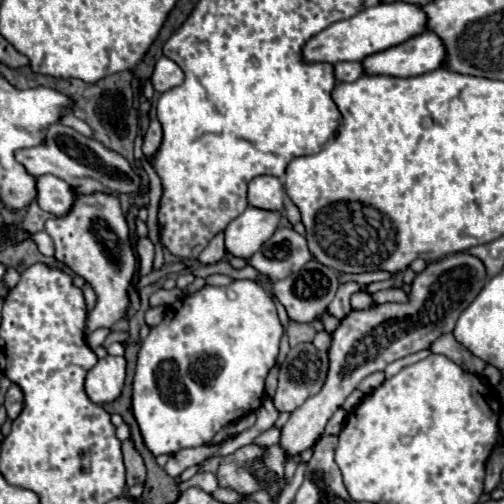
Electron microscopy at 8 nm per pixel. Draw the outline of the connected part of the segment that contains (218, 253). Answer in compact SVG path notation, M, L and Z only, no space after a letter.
M218 234L218 236L214 236L214 238L210 240L208 248L200 254L198 260L200 260L202 264L216 264L216 262L220 262L220 260L224 258L224 254L226 254L226 248L224 248L224 236Z

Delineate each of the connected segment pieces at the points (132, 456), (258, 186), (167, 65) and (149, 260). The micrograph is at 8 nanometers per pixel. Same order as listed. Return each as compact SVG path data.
M130 440L122 442L122 452L124 452L124 464L126 464L126 484L136 486L146 482L146 466L140 458L140 454L134 450Z
M258 176L248 184L248 204L260 210L278 212L284 208L284 186L274 176Z
M164 56L156 62L154 74L152 74L152 86L156 92L162 94L170 88L176 88L182 84L182 80L184 80L184 72L176 62L172 62L170 58L164 58Z
M150 236L136 240L136 252L138 252L138 262L140 262L140 276L150 274L152 264L154 264L154 242L150 240Z

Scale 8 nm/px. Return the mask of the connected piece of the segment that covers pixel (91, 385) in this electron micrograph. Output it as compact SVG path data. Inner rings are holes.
M106 356L86 376L86 394L94 404L114 402L124 386L126 360L124 356Z

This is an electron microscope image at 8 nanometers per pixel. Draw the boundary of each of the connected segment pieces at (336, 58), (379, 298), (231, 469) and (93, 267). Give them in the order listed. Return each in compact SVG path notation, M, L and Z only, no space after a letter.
M392 2L392 4L378 4L374 8L364 8L356 16L348 20L340 20L324 28L320 34L312 36L304 48L302 48L302 60L312 64L312 62L328 62L328 64L338 64L338 62L358 62L374 52L386 50L390 46L396 46L420 32L424 32L426 16L420 10L420 6L406 4L406 2Z
M392 287L374 293L372 295L372 299L377 304L383 304L387 302L405 303L409 300L409 296L403 290Z
M248 444L244 448L236 450L234 454L224 456L222 464L220 464L220 470L218 470L220 486L236 488L242 494L250 494L256 488L260 488L260 484L250 474L252 468L258 468L260 454L262 454L262 450L258 446Z
M76 192L72 212L68 212L68 216L54 216L46 220L46 232L56 246L54 258L90 282L98 296L96 306L88 312L84 336L88 338L94 330L110 328L114 322L122 320L128 308L128 288L136 270L136 256L132 252L130 232L122 214L120 198L104 196L104 192L96 192L96 196Z

